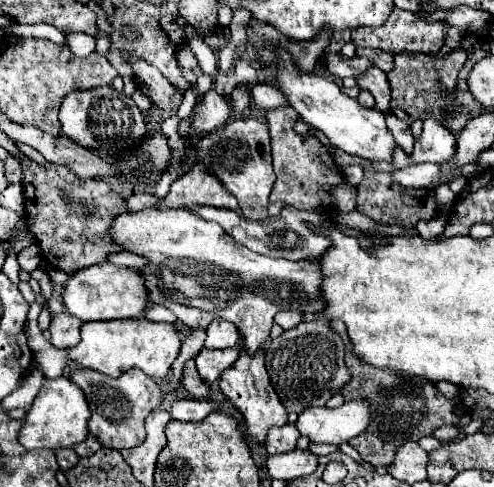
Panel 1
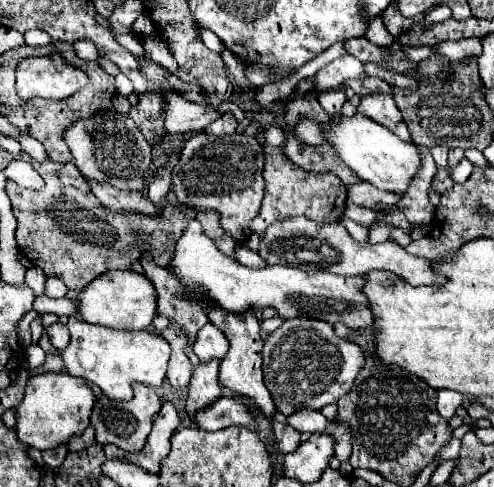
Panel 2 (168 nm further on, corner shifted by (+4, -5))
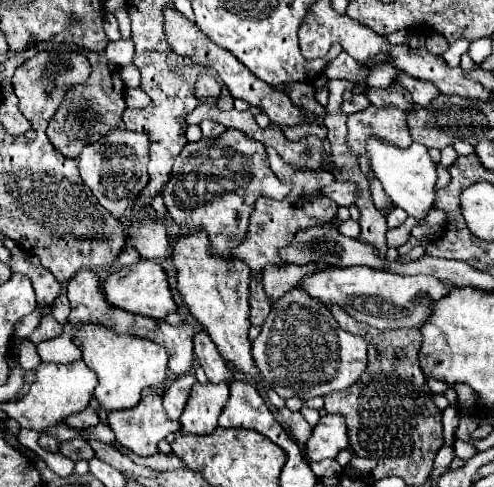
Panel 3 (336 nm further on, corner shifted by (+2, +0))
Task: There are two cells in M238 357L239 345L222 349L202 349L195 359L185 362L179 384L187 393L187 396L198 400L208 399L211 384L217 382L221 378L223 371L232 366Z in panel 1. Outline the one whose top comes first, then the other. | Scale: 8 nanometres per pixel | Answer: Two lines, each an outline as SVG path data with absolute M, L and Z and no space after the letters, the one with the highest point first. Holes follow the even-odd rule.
M239 345L222 349L202 349L194 359L202 382L211 386L221 378L223 371L227 370L239 357Z
M194 359L185 362L179 384L187 393L187 396L192 398L202 400L208 399L208 396L210 395L210 387L202 382L201 375L198 373Z

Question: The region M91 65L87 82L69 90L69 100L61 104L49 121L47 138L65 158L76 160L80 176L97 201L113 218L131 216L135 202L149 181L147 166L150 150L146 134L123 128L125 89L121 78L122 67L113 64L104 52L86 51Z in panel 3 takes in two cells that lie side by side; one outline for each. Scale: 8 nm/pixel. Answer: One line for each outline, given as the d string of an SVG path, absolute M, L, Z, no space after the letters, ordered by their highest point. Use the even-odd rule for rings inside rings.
M86 51L91 65L91 75L87 82L74 85L69 90L69 100L61 104L49 121L47 138L65 158L78 159L83 147L100 143L104 135L108 135L116 128L123 127L122 114L125 111L125 89L121 78L122 67L113 64L104 52Z
M119 127L104 135L100 143L83 147L81 155L76 159L84 184L90 188L99 204L117 220L131 216L129 210L133 212L140 192L149 181L149 150L150 143L146 134Z

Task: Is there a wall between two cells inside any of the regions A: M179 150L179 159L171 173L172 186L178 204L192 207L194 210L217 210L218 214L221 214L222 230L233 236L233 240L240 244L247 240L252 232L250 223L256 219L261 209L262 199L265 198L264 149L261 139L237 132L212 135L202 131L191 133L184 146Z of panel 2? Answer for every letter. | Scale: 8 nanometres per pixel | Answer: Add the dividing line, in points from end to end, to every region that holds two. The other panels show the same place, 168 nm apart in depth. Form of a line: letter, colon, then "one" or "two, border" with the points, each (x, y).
A: one

